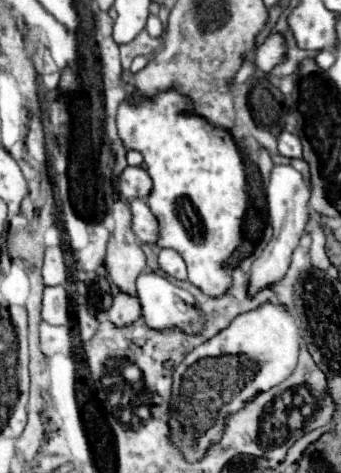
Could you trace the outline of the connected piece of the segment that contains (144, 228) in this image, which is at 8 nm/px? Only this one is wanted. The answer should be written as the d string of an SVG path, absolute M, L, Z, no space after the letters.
M131 200L129 202L133 212L133 232L141 242L157 244L157 218L153 218L153 212L149 210L145 200Z

